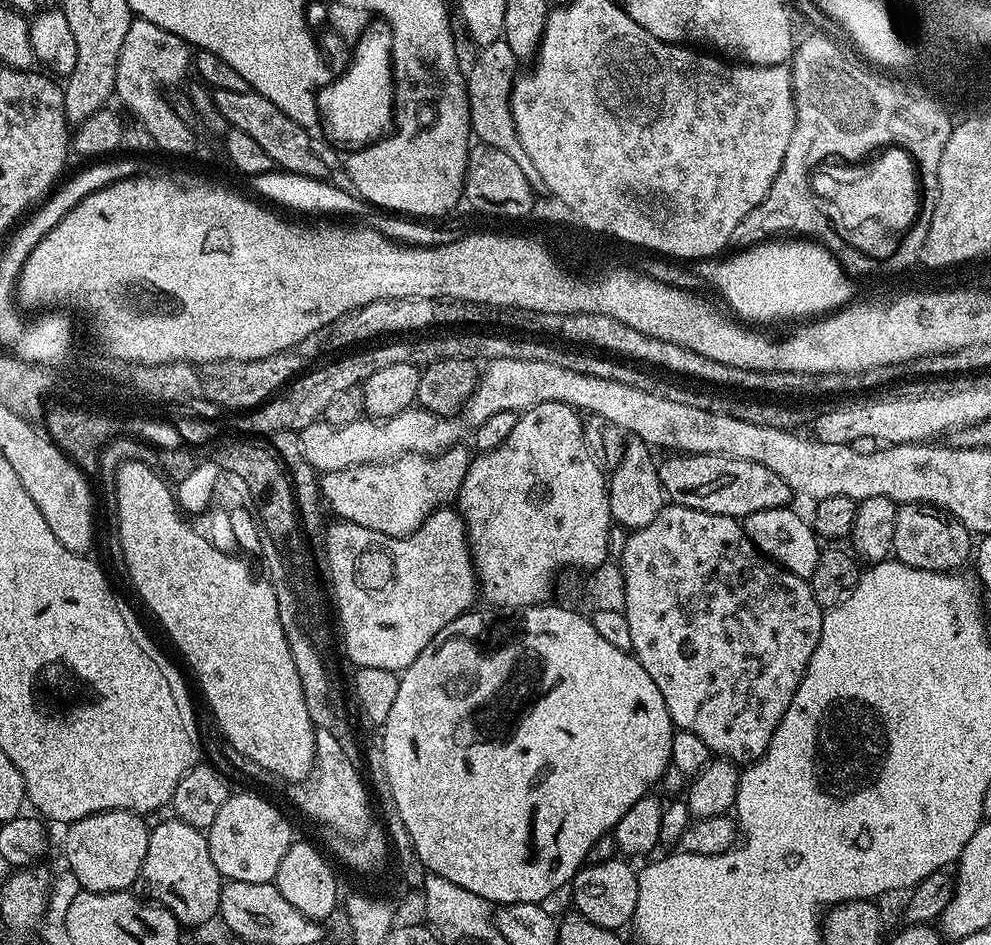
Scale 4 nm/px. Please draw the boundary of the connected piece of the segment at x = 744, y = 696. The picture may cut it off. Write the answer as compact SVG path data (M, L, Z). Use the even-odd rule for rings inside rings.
M669 503L658 514L658 518L650 522L650 526L635 529L629 536L632 537L625 542L624 554L622 558L619 557L618 563L624 574L622 611L626 622L630 625L632 655L644 667L646 674L654 678L654 686L662 690L666 710L670 714L673 725L679 731L698 734L698 738L702 738L702 742L706 742L706 746L717 757L733 760L737 766L751 764L770 746L770 738L774 738L774 730L778 730L778 722L782 722L794 698L794 690L798 690L810 666L810 658L818 646L818 638L822 638L824 612L820 603L814 598L811 583L798 578L792 572L787 572L785 568L768 559L763 552L759 552L744 533L743 523L734 516L706 514L702 510Z

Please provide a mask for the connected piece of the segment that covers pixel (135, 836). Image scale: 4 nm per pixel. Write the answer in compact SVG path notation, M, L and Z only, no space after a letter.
M109 808L107 812L95 812L86 818L76 820L67 825L64 836L64 860L67 871L78 878L81 889L85 892L123 892L131 889L140 878L142 862L146 858L146 846L148 845L149 825L144 825L145 817L135 812L126 810L114 810Z

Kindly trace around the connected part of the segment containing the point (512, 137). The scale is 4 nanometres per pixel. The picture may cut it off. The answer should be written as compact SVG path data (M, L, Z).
M501 38L483 45L477 52L480 53L477 54L472 69L467 69L466 72L472 136L481 144L510 154L510 158L514 158L514 162L518 162L522 174L526 174L526 182L530 182L533 193L547 193L546 182L542 182L542 174L538 174L533 159L526 154L525 147L518 140L518 130L514 126L512 87L518 75L518 61L514 50L510 50L510 42Z

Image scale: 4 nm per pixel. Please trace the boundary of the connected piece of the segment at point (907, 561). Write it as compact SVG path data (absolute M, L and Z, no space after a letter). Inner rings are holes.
M901 504L896 509L894 524L895 559L906 566L931 572L956 572L964 563L969 563L974 552L974 536L958 518L949 516L933 504Z

